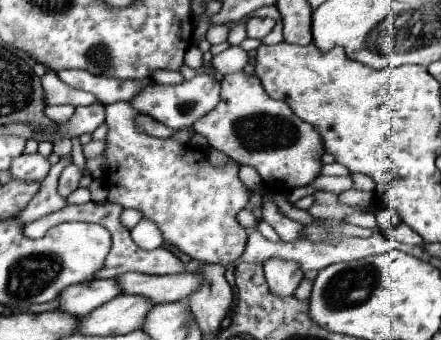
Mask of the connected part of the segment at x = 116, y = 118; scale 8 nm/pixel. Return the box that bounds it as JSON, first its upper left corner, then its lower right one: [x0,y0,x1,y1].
[104,102,250,287]

